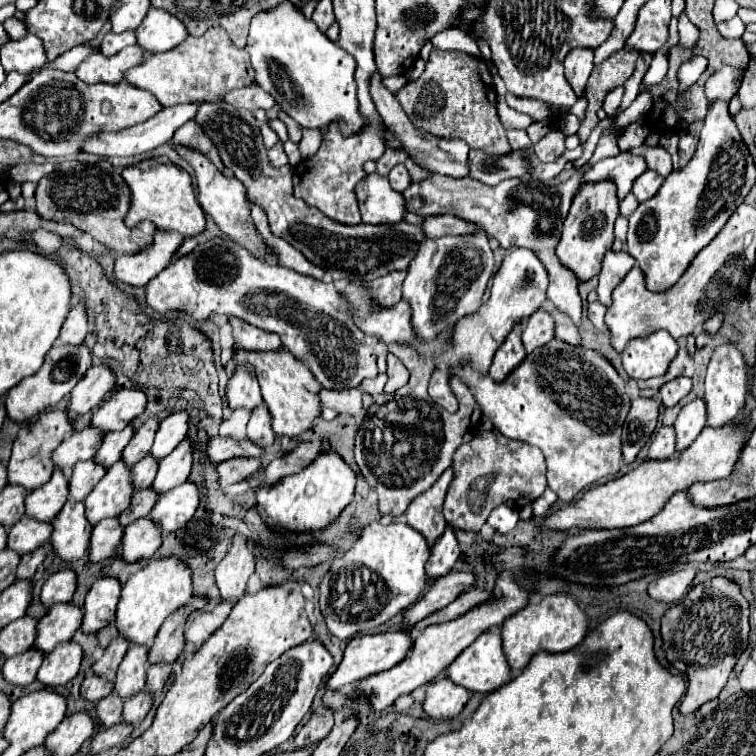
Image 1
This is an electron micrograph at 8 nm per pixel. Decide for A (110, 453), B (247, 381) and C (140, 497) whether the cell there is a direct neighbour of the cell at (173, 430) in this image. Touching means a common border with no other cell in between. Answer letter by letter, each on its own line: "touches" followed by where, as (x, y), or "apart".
A: apart
B: apart
C: apart

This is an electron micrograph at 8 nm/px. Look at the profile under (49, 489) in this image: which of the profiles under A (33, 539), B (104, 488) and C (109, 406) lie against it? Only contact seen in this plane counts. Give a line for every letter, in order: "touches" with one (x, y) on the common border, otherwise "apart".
A: touches (37, 519)
B: apart
C: apart

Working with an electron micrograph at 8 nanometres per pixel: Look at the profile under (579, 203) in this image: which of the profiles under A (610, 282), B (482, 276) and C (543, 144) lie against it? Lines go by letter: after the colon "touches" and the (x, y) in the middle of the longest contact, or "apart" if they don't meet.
A: touches (602, 260)
B: apart
C: apart

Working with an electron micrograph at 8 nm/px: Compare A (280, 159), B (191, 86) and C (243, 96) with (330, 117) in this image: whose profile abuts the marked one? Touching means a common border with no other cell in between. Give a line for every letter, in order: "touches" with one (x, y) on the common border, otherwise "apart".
A: apart
B: touches (250, 65)
C: touches (267, 92)

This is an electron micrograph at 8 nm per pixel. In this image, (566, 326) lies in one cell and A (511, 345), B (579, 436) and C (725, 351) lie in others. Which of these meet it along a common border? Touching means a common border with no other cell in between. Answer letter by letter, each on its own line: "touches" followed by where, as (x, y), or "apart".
A: apart
B: touches (566, 342)
C: apart

